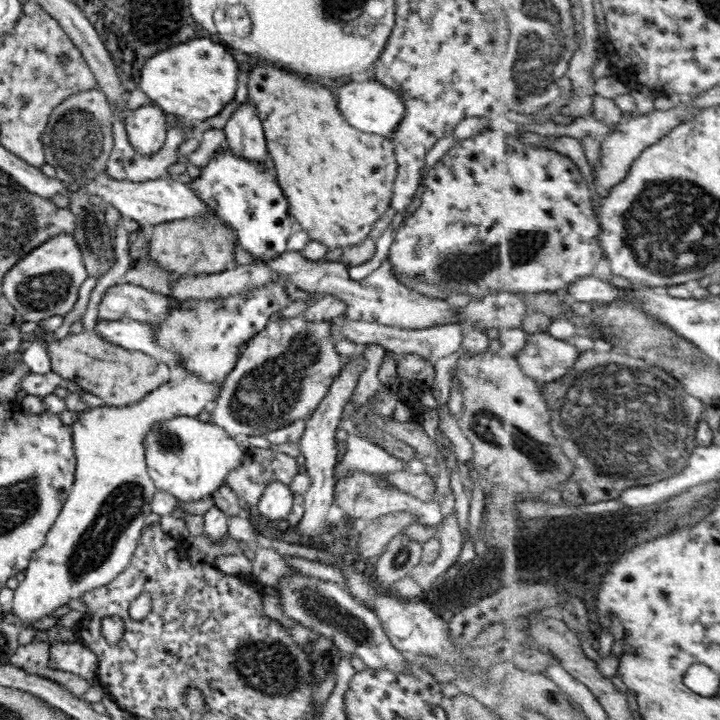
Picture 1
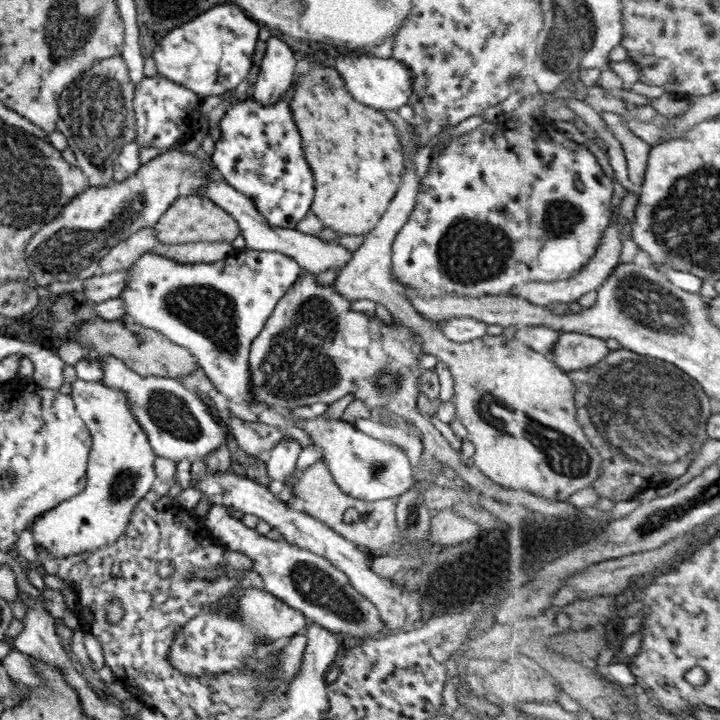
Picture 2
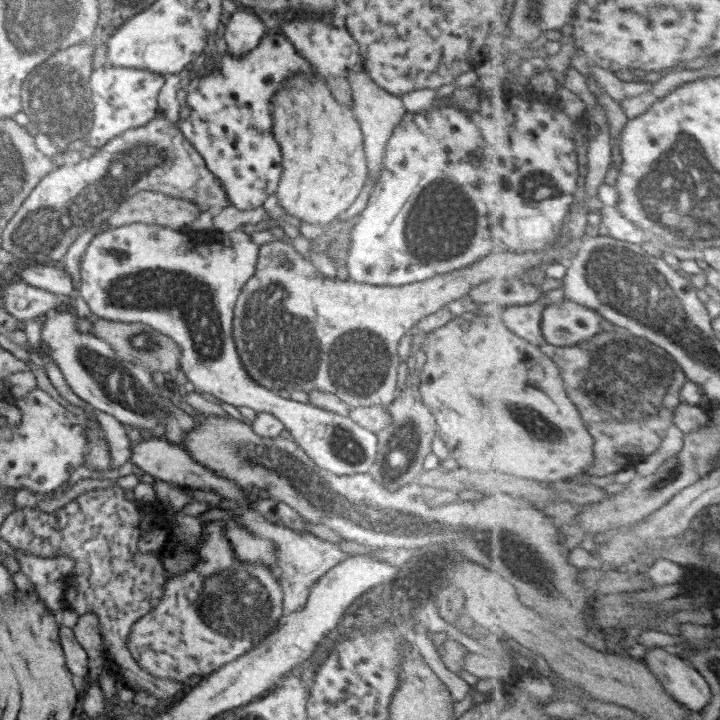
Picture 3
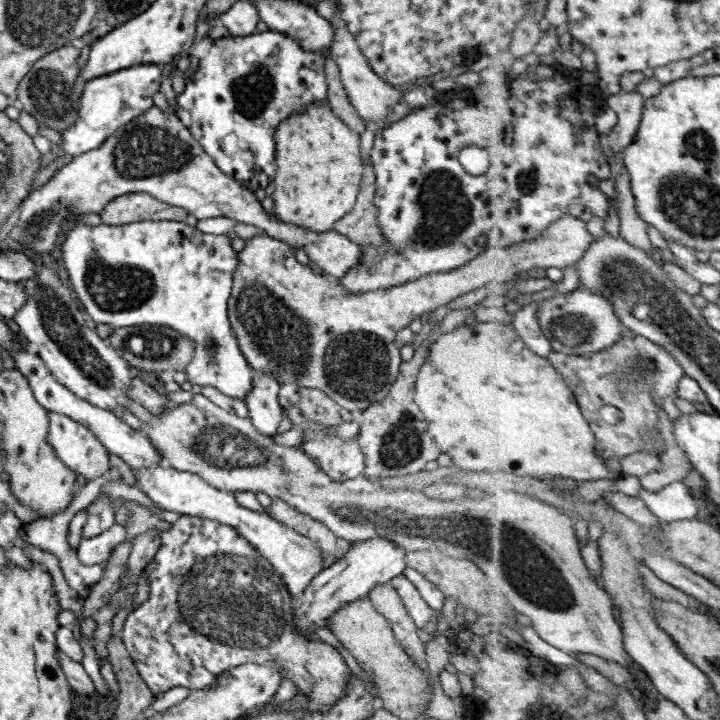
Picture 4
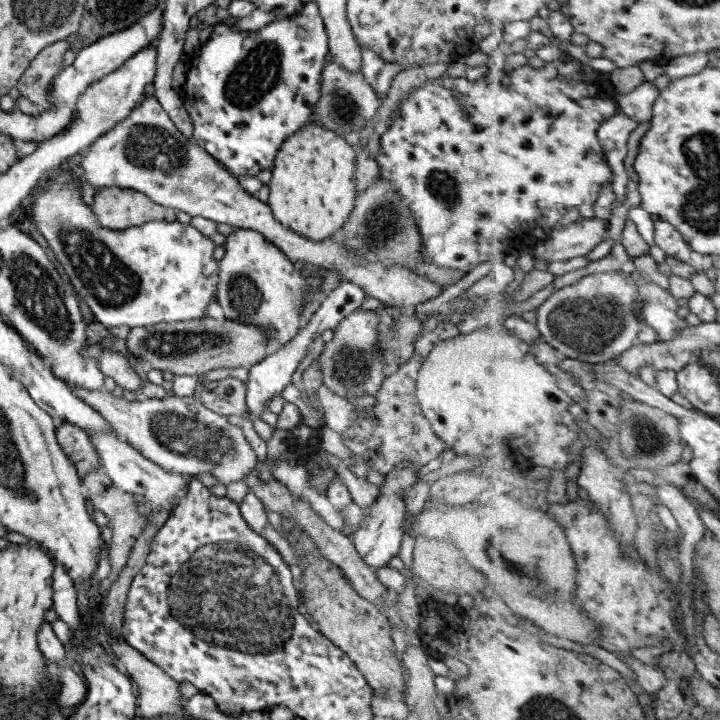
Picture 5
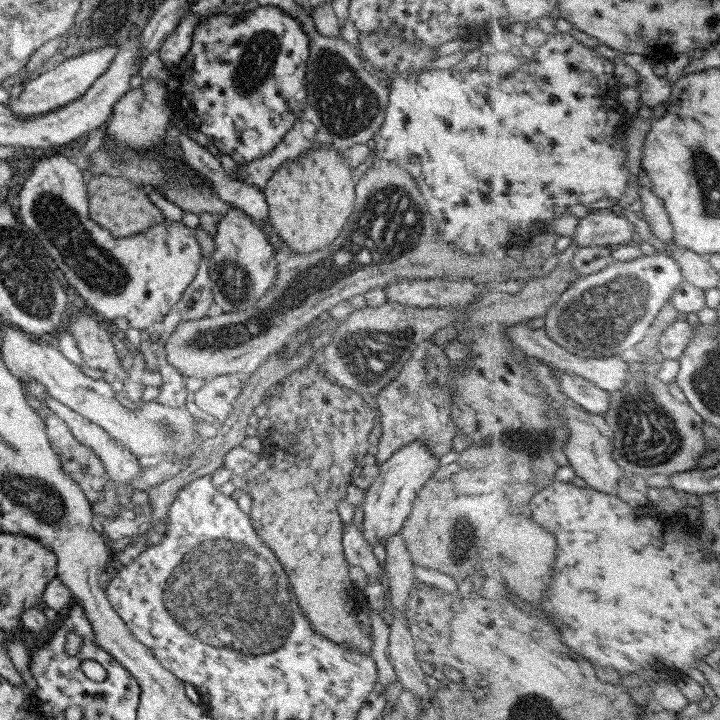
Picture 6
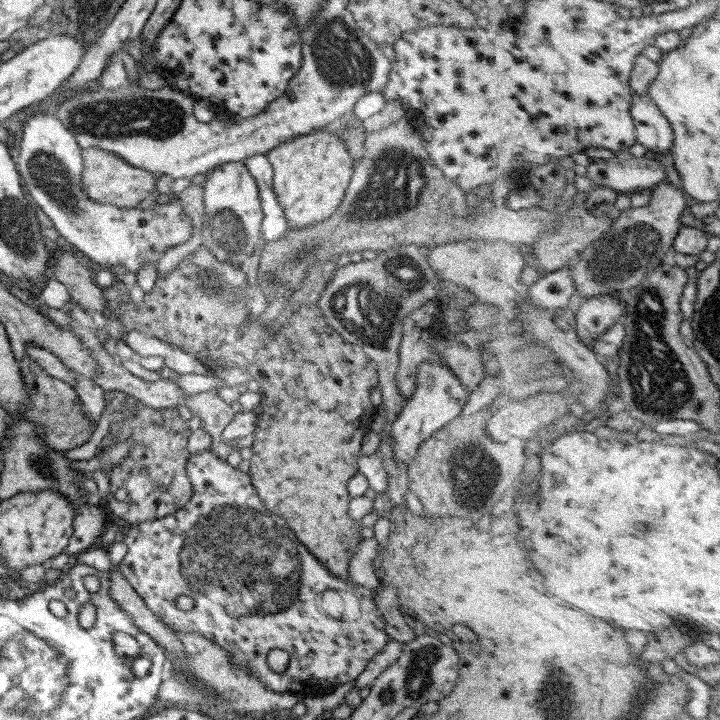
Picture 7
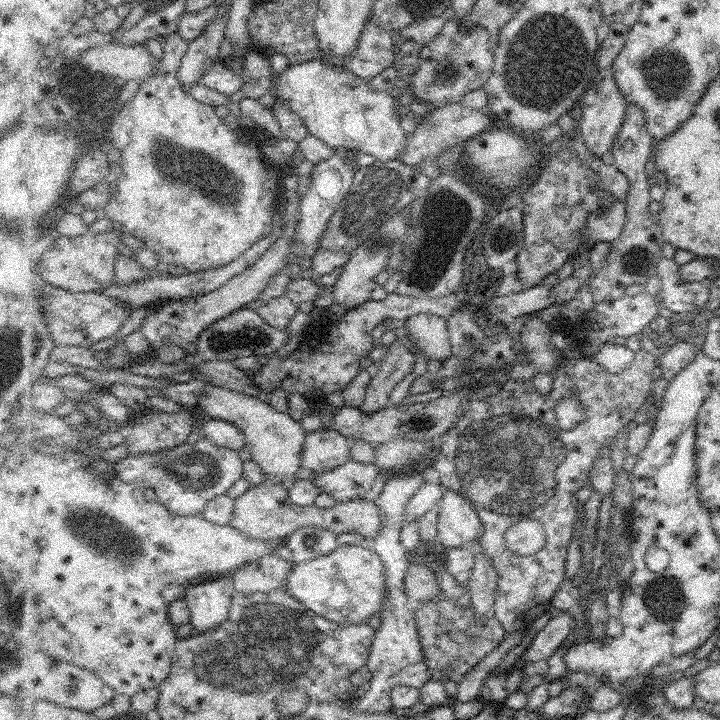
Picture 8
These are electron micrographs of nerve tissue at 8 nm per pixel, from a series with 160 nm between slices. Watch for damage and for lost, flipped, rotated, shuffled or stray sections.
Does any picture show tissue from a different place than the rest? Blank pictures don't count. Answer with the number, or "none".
8

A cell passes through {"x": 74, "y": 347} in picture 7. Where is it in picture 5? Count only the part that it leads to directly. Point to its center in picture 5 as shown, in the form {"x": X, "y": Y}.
{"x": 178, "y": 433}

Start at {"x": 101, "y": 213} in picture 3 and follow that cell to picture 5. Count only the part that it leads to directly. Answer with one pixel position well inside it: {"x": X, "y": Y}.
{"x": 145, "y": 153}

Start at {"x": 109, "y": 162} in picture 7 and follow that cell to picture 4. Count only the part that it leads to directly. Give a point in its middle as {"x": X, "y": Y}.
{"x": 126, "y": 209}

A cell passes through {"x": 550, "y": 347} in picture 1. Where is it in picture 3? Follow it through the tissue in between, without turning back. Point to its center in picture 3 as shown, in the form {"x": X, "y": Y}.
{"x": 566, "y": 324}

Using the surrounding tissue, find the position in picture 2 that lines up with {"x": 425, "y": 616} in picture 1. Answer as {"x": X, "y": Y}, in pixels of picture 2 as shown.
{"x": 429, "y": 602}

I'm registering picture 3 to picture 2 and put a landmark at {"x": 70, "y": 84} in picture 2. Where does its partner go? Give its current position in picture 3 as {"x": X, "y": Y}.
{"x": 39, "y": 73}

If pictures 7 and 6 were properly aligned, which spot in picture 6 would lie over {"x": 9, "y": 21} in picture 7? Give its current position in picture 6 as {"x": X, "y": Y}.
{"x": 10, "y": 51}

